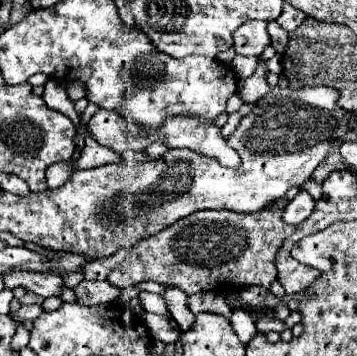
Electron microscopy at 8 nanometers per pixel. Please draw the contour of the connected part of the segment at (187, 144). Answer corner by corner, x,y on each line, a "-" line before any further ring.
173,116
173,120
165,122
165,128
161,128
161,132
139,136
139,150
145,150
151,142
163,142
169,148
189,148
197,154
211,156
225,167
239,167
239,154
221,138
219,132
221,130
215,124
201,124
201,120

